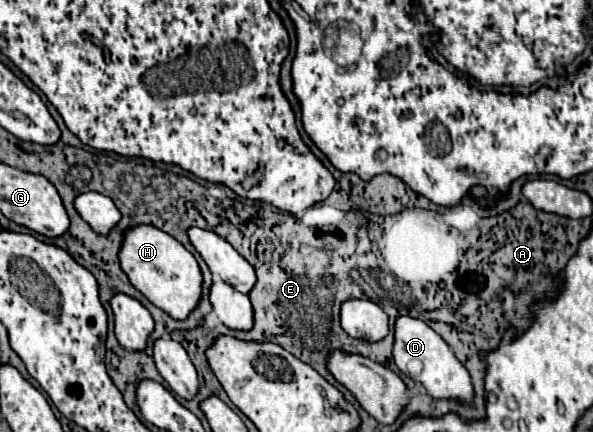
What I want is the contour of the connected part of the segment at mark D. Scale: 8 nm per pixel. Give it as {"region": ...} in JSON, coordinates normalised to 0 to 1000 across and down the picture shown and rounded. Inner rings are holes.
{"region":[[[669,729],[663,752],[663,775],[666,775],[663,831],[666,831],[666,845],[676,854],[676,863],[683,863],[700,882],[710,882],[720,910],[734,924],[794,928],[798,896],[794,896],[794,873],[788,854],[771,836],[771,826],[747,789],[747,780],[734,771],[717,743],[690,729]]]}

